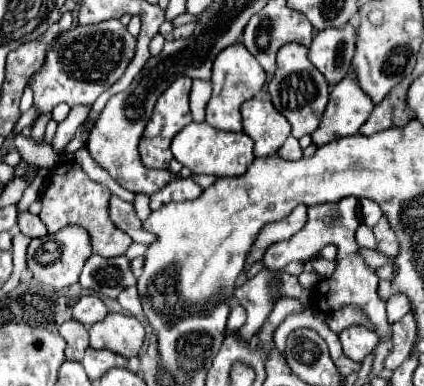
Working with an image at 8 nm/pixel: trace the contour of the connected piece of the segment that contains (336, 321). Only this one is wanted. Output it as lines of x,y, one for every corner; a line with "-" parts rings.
343,306
341,310
333,312
333,316
327,316
327,324
335,334
339,334
347,326
355,326
355,324
361,324
361,326
365,324
369,330
375,330
375,326
367,318
367,314
357,306

